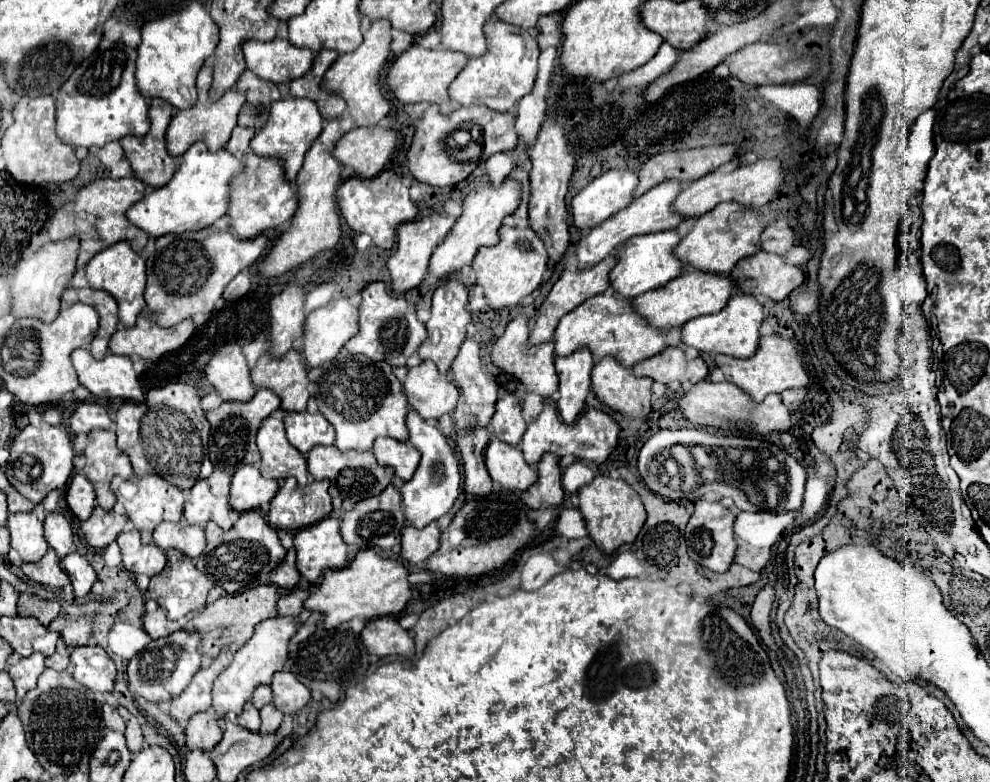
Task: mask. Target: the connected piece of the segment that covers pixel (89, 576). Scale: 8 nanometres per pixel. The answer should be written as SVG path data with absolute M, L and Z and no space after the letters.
M72 552L70 556L62 558L60 568L68 574L68 578L70 578L72 586L74 586L74 596L78 596L78 598L84 598L90 592L92 584L96 582L94 568L78 552Z

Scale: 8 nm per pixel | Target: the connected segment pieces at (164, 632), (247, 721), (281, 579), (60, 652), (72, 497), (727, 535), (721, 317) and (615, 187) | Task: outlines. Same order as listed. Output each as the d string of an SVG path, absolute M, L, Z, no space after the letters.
M160 608L158 612L154 614L146 614L144 616L144 630L156 640L156 638L164 638L164 636L170 636L172 632L176 632L180 626L178 622L172 622L166 618L166 610Z
M248 700L248 702L244 704L242 714L238 716L238 724L244 726L244 728L248 728L248 730L258 732L258 728L260 728L260 712L254 708L252 700Z
M290 548L284 562L274 568L274 572L270 574L270 582L280 586L280 588L294 588L300 580L300 572L296 570L296 550Z
M62 638L58 640L56 652L46 658L46 666L54 668L54 670L66 670L70 666L70 648L66 648L66 644L64 644Z
M82 472L74 474L70 488L66 492L66 502L78 520L86 520L92 514L94 504L96 504L94 486L90 484L90 480L86 480Z
M700 498L696 502L694 514L684 532L684 538L688 544L688 556L704 568L710 568L714 572L726 572L730 568L730 564L734 562L734 554L736 554L734 520L736 520L736 514L730 508L726 508L724 504L708 502L708 500Z
M734 294L724 310L698 316L694 320L688 320L682 326L682 342L686 346L692 346L700 352L720 352L730 354L736 358L750 358L758 350L758 338L760 338L760 326L764 322L764 310L762 304L756 302L752 294Z
M608 170L582 188L572 200L572 220L584 230L592 228L634 200L638 170Z

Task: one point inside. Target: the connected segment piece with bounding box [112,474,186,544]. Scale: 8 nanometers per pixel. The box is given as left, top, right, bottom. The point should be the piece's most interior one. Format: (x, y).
(147, 500)

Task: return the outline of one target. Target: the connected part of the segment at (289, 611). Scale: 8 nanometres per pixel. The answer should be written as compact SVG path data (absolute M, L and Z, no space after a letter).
M292 590L288 594L284 594L280 600L278 600L278 614L280 616L294 616L296 620L300 620L300 624L304 620L310 618L312 610L304 608L304 602L308 600L310 592L308 590Z

